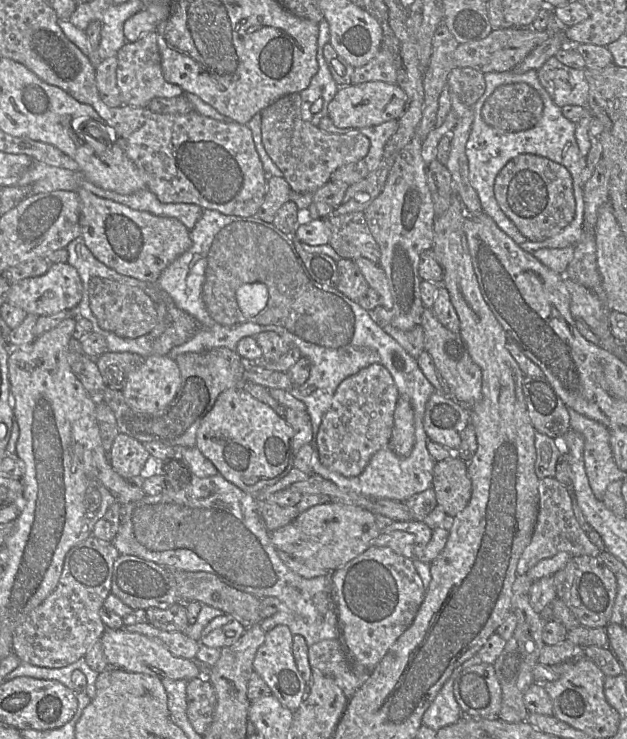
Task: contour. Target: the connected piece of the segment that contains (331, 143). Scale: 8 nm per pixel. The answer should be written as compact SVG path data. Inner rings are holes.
M300 93L285 95L261 111L262 144L275 165L281 170L283 178L290 189L297 193L314 193L330 181L331 175L341 166L357 162L364 158L370 148L370 140L363 134L331 134L326 133L301 118Z

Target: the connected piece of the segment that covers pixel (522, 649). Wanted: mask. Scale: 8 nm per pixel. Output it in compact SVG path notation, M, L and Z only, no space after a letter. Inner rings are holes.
M527 574L518 575L513 583L511 598L511 611L517 617L517 625L502 653L493 663L496 676L502 689L502 705L498 715L503 721L509 723L525 722L529 712L524 704L524 695L528 688L535 683L533 670L539 663L539 656L545 643L542 638L547 619L535 612L530 605L529 592L534 581Z

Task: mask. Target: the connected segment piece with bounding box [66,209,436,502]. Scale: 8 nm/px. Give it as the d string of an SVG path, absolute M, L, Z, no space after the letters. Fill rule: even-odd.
M203 210L200 219L190 230L191 247L163 270L156 285L122 275L107 267L92 254L81 235L71 241L66 247L69 253L67 263L78 271L83 285L83 296L76 307L76 316L73 317L88 319L92 323L92 331L106 339L107 350L110 352L132 352L143 357L148 357L152 354L153 338L157 338L163 333L163 322L159 322L159 315L158 323L154 330L150 334L138 338L122 338L102 329L91 311L89 299L89 282L92 277L98 276L137 286L147 294L149 287L156 286L165 292L179 309L190 314L198 321L201 327L196 334L170 351L169 355L174 359L180 354L203 352L217 347L236 350L238 342L244 337L256 337L259 333L267 331L276 332L290 346L297 347L301 355L308 358L311 363L310 375L307 381L300 386L294 386L289 391L296 399L306 405L310 416L312 438L309 444L312 447L310 460L312 474L317 474L333 482L342 490L368 497L385 498L400 502L404 502L412 495L433 487L433 470L436 461L432 458L427 448L428 437L423 428L423 418L426 403L436 390L420 369L417 359L410 356L359 304L346 297L337 288L321 284L312 278L296 249L293 234L285 234L272 223L265 222L256 216L229 216L216 210ZM374 363L383 365L390 372L397 386L399 396L403 396L410 402L414 412L415 443L410 455L407 457L397 456L389 446L383 447L371 457L361 474L355 477L345 477L329 470L320 462L316 443L317 433L322 418L329 409L339 384L348 376Z

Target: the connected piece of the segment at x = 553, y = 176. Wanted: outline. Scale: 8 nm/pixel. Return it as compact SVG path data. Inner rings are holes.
M523 153L510 160L495 179L494 194L501 210L529 241L555 236L575 217L571 173L563 165L536 154Z

